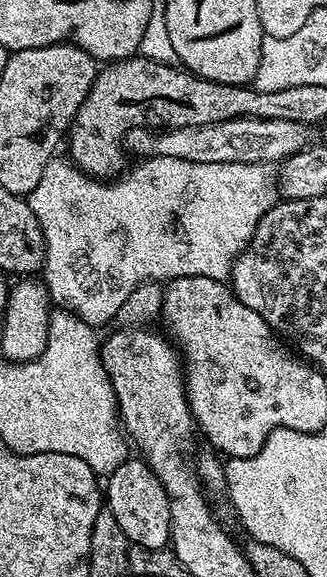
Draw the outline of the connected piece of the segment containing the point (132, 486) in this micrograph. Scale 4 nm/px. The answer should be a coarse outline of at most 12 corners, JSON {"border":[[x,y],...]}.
{"border":[[145,460],[109,474],[104,500],[132,544],[170,544],[167,491]]}

